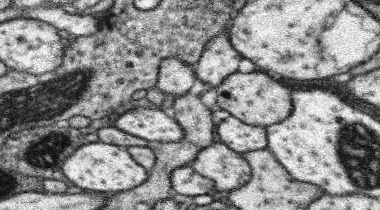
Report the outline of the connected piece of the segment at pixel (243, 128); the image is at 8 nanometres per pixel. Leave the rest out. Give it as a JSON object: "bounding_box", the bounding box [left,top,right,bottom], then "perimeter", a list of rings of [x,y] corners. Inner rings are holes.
{"bounding_box":[215,116,266,153],"perimeter":[[[233,116],[219,121],[215,127],[220,143],[237,153],[266,148],[266,134],[263,127],[247,125]]]}

